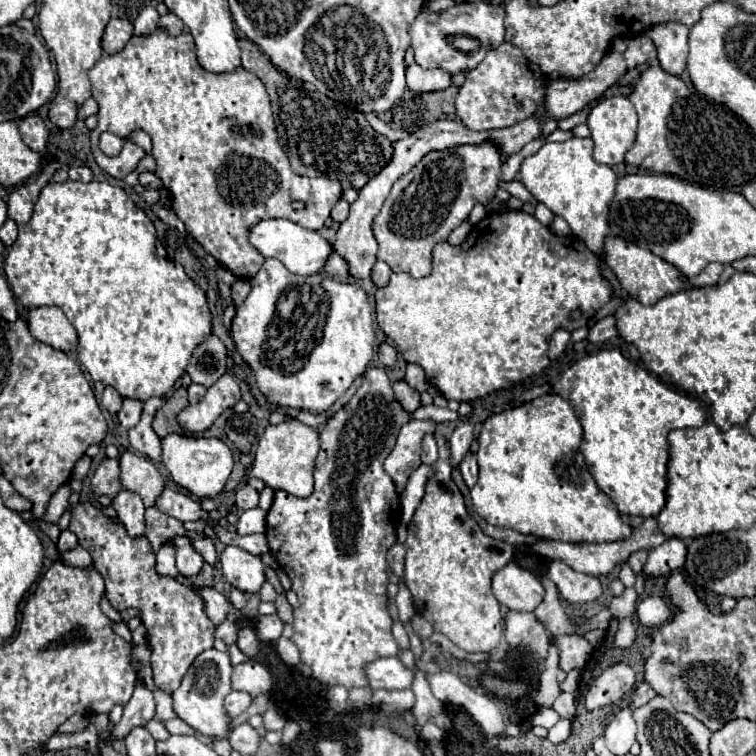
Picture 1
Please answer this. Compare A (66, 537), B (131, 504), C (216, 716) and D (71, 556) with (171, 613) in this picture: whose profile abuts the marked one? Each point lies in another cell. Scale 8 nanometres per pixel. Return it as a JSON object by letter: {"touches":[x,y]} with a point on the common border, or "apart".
{"A":{"touches":[75,535]},"B":{"touches":[127,531]},"C":{"touches":[189,666]},"D":{"touches":[88,552]}}

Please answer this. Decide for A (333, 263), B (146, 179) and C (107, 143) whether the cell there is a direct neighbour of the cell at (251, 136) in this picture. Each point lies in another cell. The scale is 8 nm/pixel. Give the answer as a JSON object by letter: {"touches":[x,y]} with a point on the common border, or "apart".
{"A":"apart","B":{"touches":[160,178]},"C":{"touches":[113,134]}}

